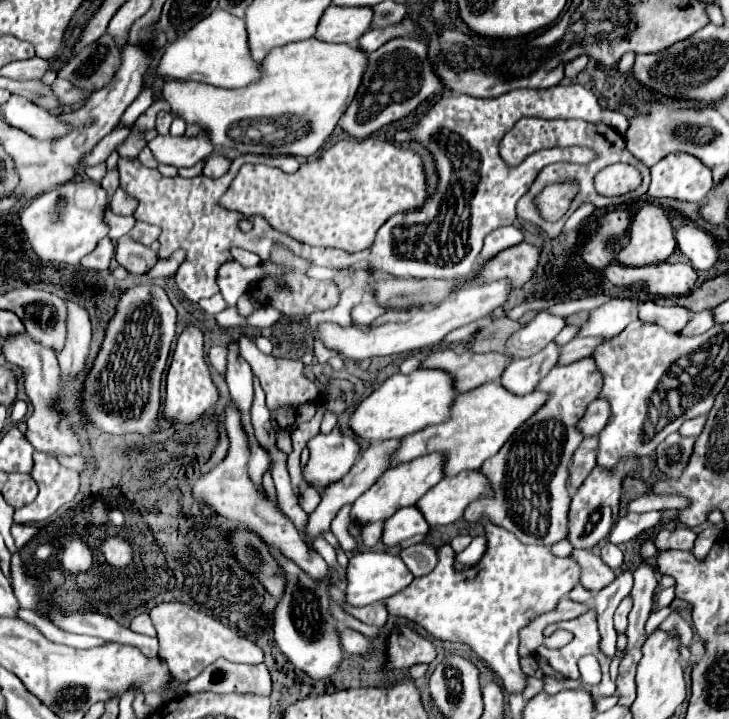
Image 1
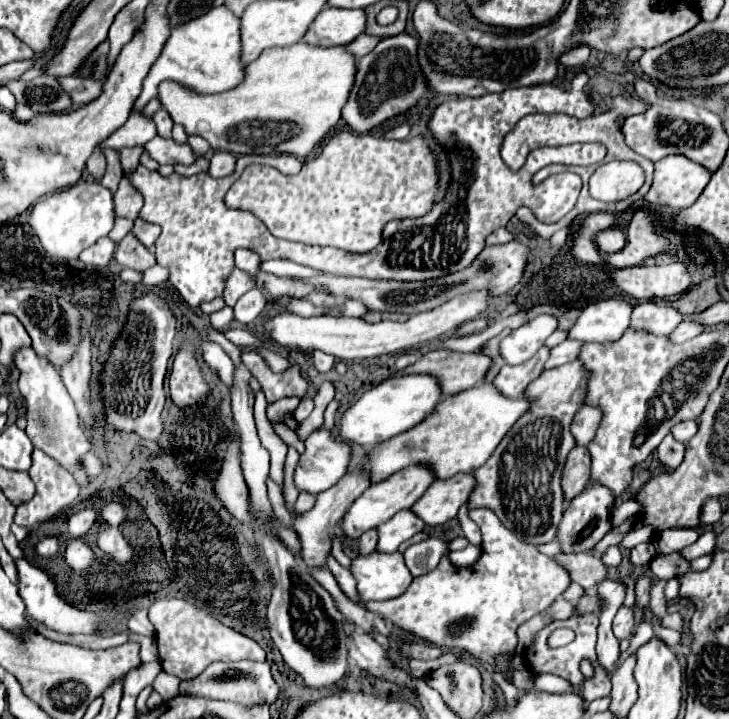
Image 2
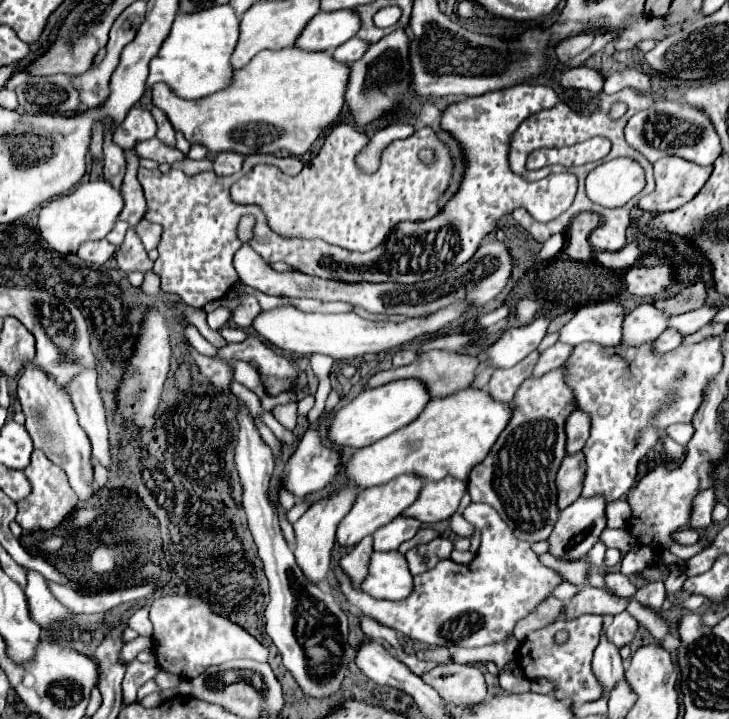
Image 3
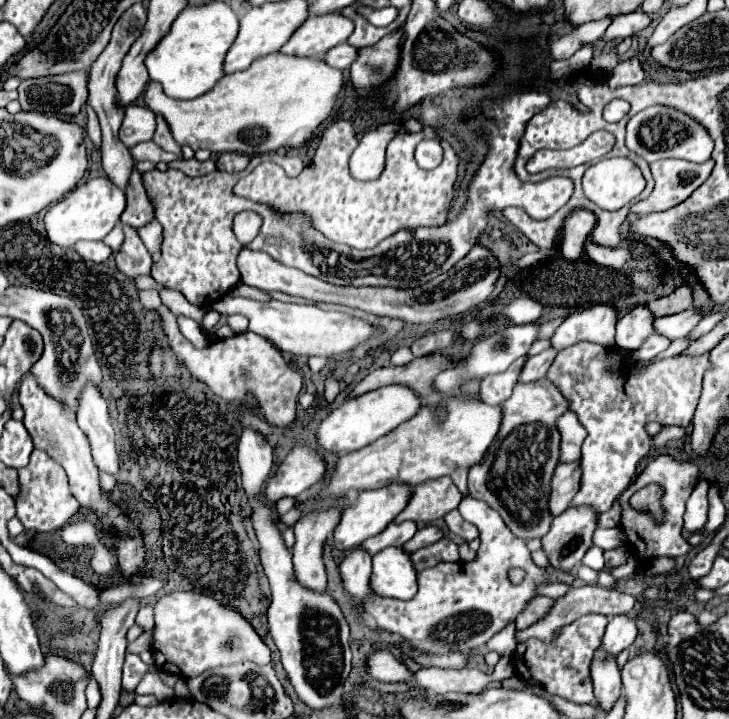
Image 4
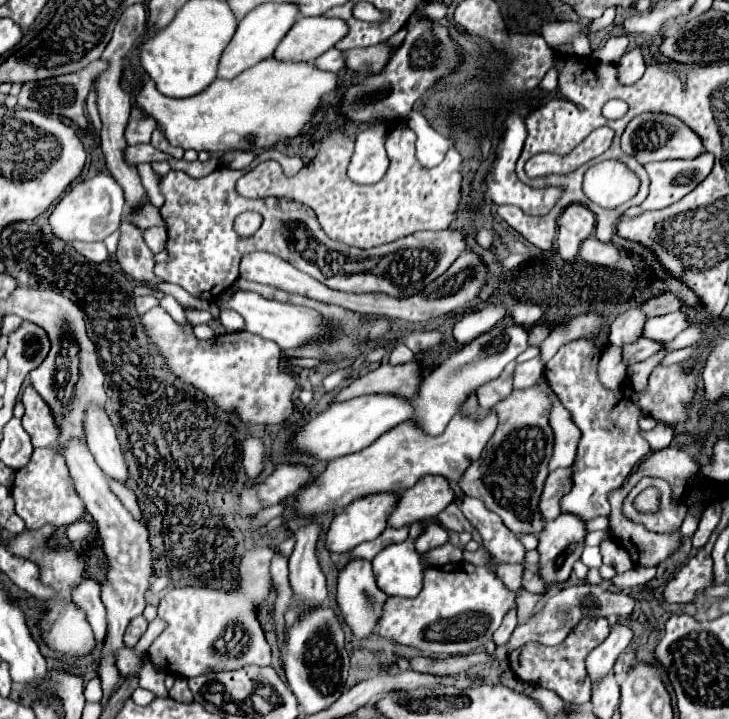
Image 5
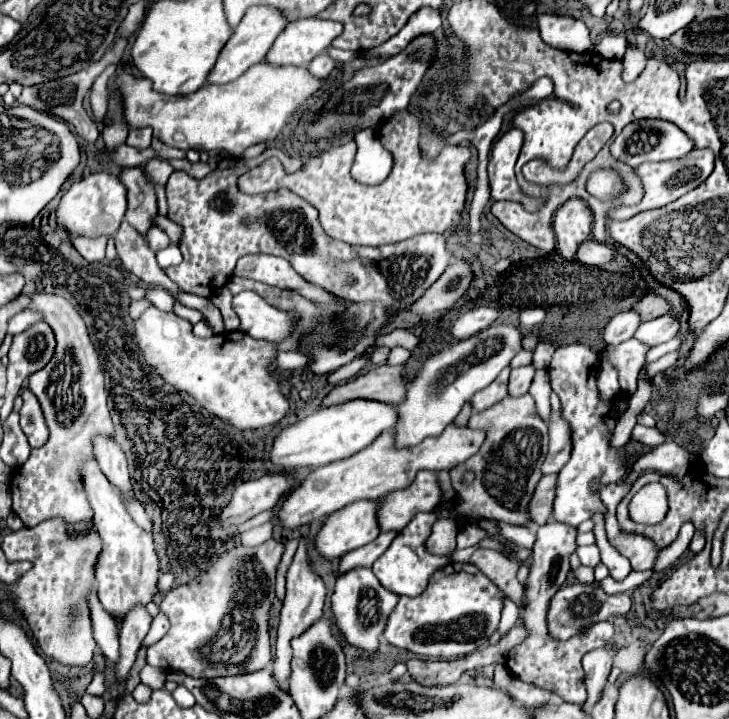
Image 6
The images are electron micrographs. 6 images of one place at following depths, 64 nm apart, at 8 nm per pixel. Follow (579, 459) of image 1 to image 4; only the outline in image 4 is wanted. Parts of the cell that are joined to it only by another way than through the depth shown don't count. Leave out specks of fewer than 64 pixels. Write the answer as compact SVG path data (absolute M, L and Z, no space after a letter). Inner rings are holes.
M580 460L572 464L558 464L552 476L550 512L554 516L562 514L570 506L572 496L576 496L578 490L580 490Z

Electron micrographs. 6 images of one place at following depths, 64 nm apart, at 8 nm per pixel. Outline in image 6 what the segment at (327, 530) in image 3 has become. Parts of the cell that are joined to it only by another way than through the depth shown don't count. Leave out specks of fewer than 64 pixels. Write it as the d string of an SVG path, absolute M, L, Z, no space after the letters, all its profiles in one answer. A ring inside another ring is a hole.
M302 536L300 546L298 546L298 550L292 558L292 564L288 568L288 574L286 574L286 598L284 598L284 606L282 606L282 612L280 612L278 644L276 644L276 658L274 658L274 678L280 684L286 684L286 680L290 676L290 660L292 660L290 640L294 636L300 636L306 628L310 628L322 616L324 600L326 600L324 582L318 576L318 572L314 570L310 558L308 558L308 538Z

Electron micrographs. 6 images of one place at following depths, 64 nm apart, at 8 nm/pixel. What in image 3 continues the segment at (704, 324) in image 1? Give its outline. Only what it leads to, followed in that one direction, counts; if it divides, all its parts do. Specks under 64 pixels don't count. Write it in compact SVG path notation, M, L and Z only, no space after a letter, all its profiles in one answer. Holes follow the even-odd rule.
M666 330L666 332L664 332L658 340L654 340L652 344L654 344L654 348L656 348L658 352L666 352L666 350L674 350L676 346L680 346L684 338L686 338L686 334L678 332L678 330Z

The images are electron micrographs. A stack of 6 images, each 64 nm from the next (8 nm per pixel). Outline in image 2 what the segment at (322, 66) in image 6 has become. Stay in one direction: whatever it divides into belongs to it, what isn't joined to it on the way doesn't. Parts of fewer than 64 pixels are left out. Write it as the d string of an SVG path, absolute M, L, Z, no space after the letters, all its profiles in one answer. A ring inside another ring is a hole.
M366 32L360 34L352 44L348 44L348 52L352 52L356 58L366 56L368 52L372 52L372 48L376 48L376 44L380 42L380 36L368 36Z

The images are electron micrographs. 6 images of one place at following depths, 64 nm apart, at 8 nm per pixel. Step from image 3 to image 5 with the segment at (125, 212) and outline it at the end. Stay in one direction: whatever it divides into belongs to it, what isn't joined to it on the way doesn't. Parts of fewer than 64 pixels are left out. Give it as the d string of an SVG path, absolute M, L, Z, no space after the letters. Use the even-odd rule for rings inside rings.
M144 204L144 208L140 208L140 212L126 212L124 220L132 222L134 226L140 226L142 230L146 230L150 226L164 226L158 208L150 206L150 204Z

